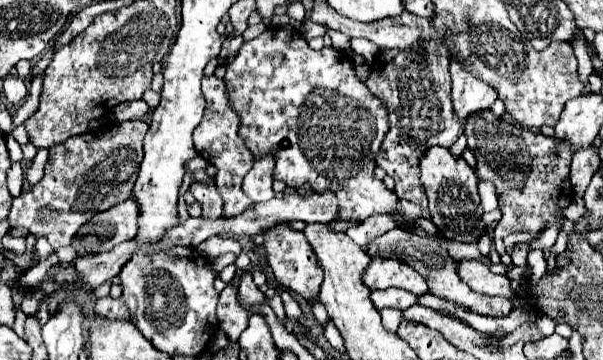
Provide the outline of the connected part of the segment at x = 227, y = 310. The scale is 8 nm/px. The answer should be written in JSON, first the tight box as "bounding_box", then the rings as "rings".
{"bounding_box":[218,270,250,342],"rings":[[[236,270],[236,282],[226,286],[220,294],[220,300],[218,300],[218,322],[220,322],[220,328],[226,332],[230,342],[238,342],[238,338],[240,338],[242,330],[246,330],[248,318],[250,318],[248,312],[236,300],[238,280],[240,280],[242,272],[244,270]]]}

